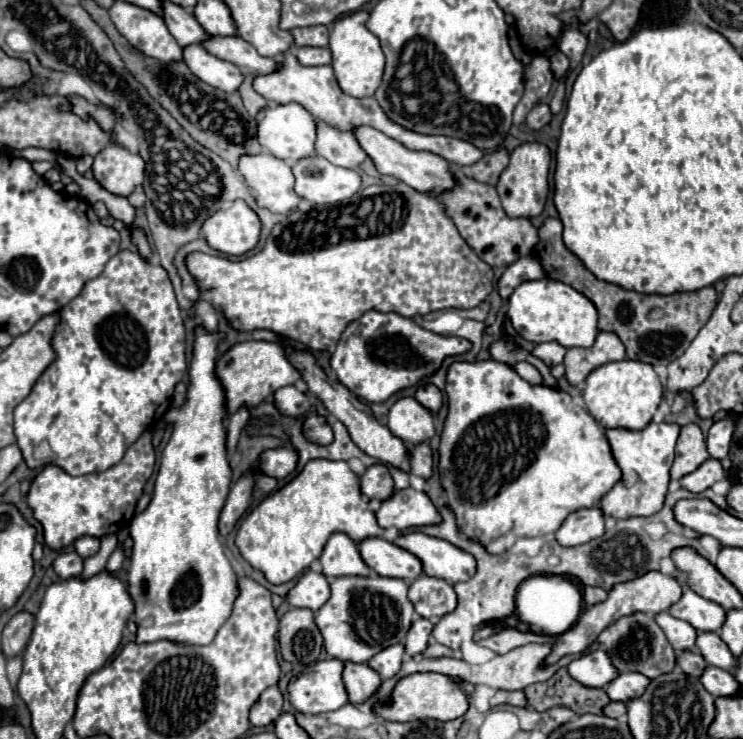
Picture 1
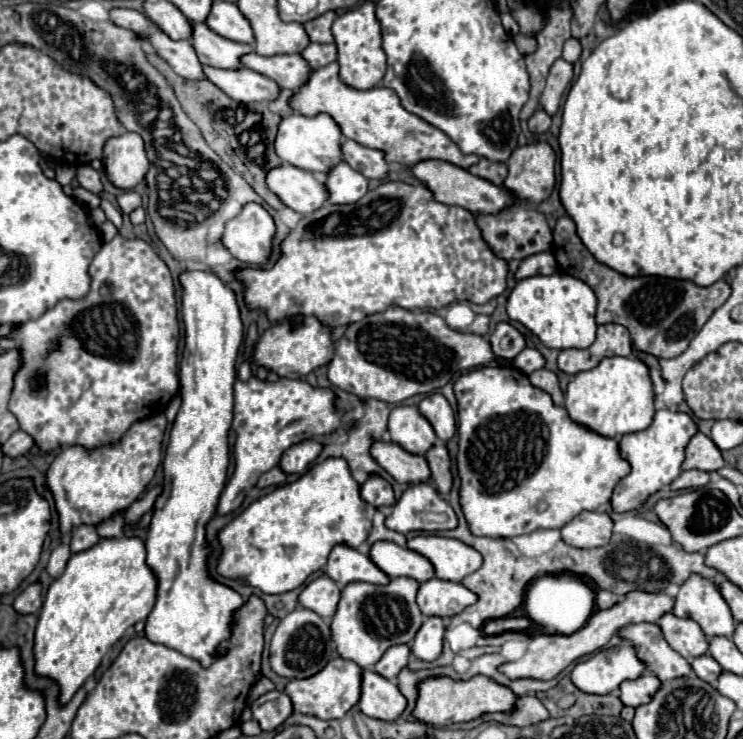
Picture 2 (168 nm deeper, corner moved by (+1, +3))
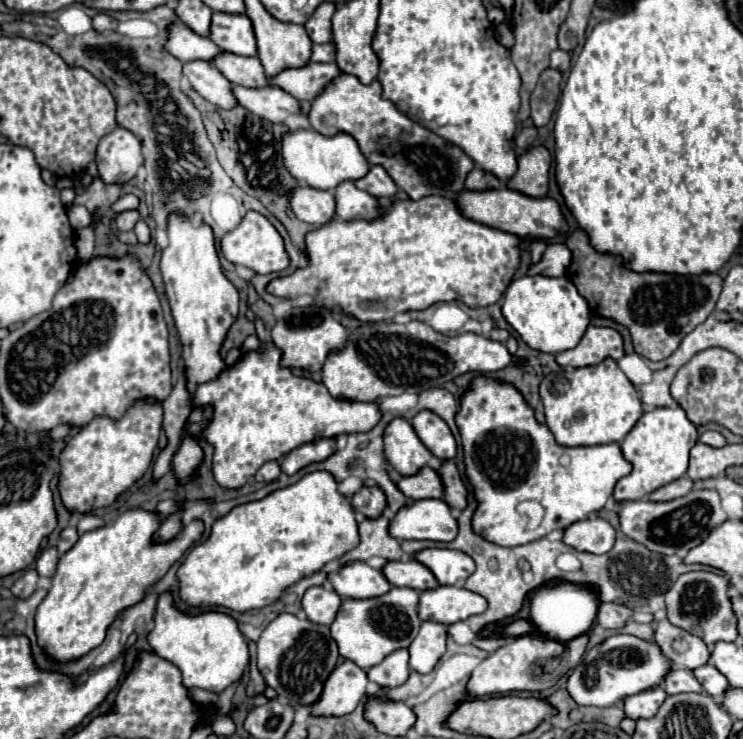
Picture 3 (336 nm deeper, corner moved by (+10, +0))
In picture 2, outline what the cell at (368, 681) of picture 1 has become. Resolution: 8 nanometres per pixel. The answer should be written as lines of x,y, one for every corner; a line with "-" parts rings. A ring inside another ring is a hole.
374,671
362,673
362,697
358,707
364,715
382,721
398,721
406,705
406,697
400,693
396,683

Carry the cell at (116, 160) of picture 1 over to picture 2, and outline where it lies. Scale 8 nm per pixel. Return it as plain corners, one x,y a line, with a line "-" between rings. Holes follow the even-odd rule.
124,133
110,137
104,145
104,169
108,179
124,189
134,189
148,171
148,157
144,151
144,141
138,133

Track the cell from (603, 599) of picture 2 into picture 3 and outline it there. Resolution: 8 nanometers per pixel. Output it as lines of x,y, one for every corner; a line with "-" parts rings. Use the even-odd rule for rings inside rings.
601,602
599,604
599,612
597,612
597,622
603,628
623,628
623,624
629,620
631,610
621,606
621,604
613,604
613,602

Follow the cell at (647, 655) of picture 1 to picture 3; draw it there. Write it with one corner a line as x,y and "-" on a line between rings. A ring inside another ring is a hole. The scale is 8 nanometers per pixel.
671,668
665,674
663,688
667,694
679,694
679,692
701,692
701,684
695,680
695,676
689,670
683,668

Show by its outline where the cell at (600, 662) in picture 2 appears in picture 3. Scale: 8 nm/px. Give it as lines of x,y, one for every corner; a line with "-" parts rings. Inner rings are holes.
617,634
585,652
585,656
575,666
575,670
567,680
567,690
579,706
605,708
613,706
617,700
623,700
625,696
661,684
665,670
669,670
669,666
671,662
663,656
663,652
655,644
649,644
635,636

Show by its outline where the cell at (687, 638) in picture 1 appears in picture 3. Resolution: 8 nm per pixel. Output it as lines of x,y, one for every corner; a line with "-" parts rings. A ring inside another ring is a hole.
661,620
657,624
655,642
675,666
685,666
687,670
695,670
707,664
711,654
707,644
699,636
693,636
687,630
673,626
669,620

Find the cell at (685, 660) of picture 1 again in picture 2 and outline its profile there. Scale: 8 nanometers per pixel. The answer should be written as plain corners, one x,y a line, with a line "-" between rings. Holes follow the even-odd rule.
702,655
698,657
694,663
692,663
692,669
694,673
704,679
706,683
714,685
718,681
718,675
722,673
722,667
718,667
718,661
712,657
712,655

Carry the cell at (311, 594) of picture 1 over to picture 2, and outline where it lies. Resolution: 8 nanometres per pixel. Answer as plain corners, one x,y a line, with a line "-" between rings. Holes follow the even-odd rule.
326,575
310,581
300,593
300,603
310,611
318,611
318,615
322,617
334,615
338,599
340,599
340,587

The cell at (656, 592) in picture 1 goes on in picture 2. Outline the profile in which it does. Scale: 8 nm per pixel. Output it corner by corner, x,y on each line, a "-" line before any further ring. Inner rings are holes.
632,591
624,597
624,601
620,601
618,605
614,605
612,609
606,609
606,611
596,611
586,627
582,627
582,631
576,631
574,635
536,635
528,647
526,647
526,653
518,659
518,661
508,661
508,663
502,663
498,667
500,673
504,673
508,679
542,679
542,681
548,681
548,679
554,679
558,673
562,673
572,661
584,657
584,655
590,655
598,649
602,649
610,637
622,629
622,627
628,627
628,625
634,625
634,623
656,623
664,613
672,611
672,605
674,605
674,599
668,595
668,593
644,593
644,591

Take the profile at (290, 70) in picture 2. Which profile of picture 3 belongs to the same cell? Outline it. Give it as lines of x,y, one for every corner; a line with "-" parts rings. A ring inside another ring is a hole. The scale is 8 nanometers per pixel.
309,62
301,68
285,68
275,76
269,76
273,86
283,88
297,100
313,100
335,76
339,68
331,64
315,64

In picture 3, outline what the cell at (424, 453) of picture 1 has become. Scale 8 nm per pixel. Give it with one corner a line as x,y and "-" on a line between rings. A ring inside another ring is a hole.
445,460
441,462
441,466
437,468
437,474
443,482
443,500
449,504
449,506
455,506
459,510
465,508
467,504
467,488
465,488
465,482
461,480
459,476
459,470
455,466
453,460

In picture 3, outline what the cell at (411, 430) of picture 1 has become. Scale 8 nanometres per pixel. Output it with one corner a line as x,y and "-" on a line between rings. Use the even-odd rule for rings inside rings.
393,418
385,428
385,456
393,470
403,476
415,474
427,466
433,454
423,446
413,426
405,418

